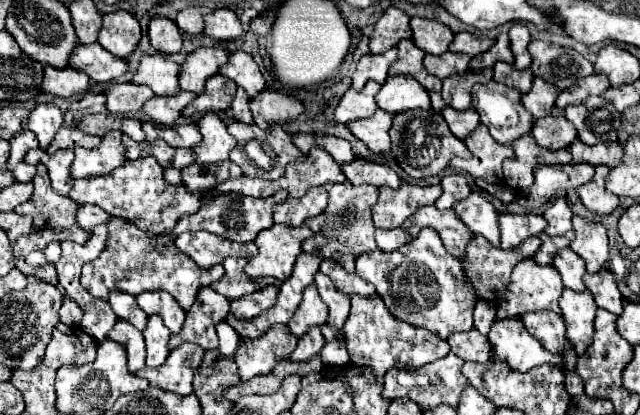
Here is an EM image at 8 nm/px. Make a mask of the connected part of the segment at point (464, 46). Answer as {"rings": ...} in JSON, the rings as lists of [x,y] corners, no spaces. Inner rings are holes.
{"rings":[[[456,33],[454,41],[450,45],[450,51],[466,53],[466,55],[474,57],[474,55],[480,55],[486,49],[490,49],[492,43],[494,43],[494,39],[490,39],[490,37],[478,37],[472,33]]]}

